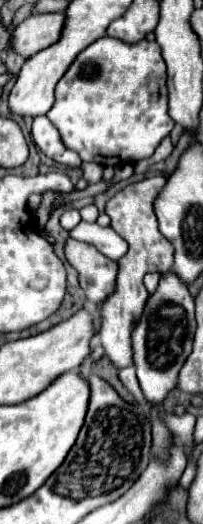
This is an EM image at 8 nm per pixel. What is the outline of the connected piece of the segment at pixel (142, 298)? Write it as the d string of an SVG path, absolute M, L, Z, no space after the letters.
M152 176L142 182L128 184L116 196L112 196L106 204L106 214L110 216L110 226L128 242L128 252L118 260L118 280L116 290L102 302L100 306L100 342L104 346L106 356L114 362L116 368L124 368L132 364L132 346L130 346L130 332L132 324L140 318L144 310L148 290L142 284L146 272L165 274L172 268L172 244L158 232L158 222L154 214L154 198L166 184L166 176Z

